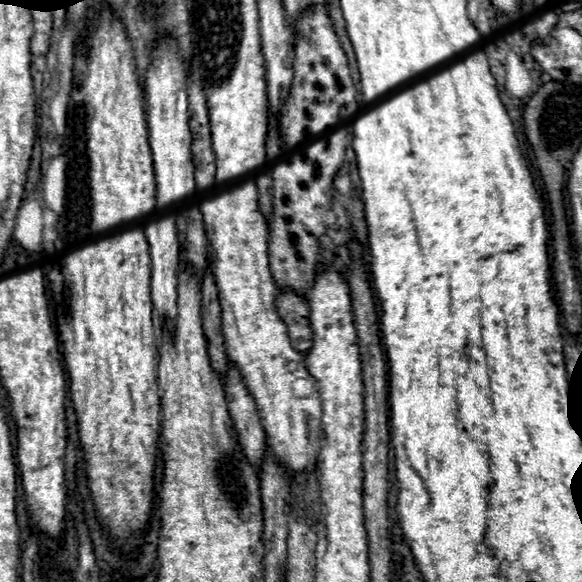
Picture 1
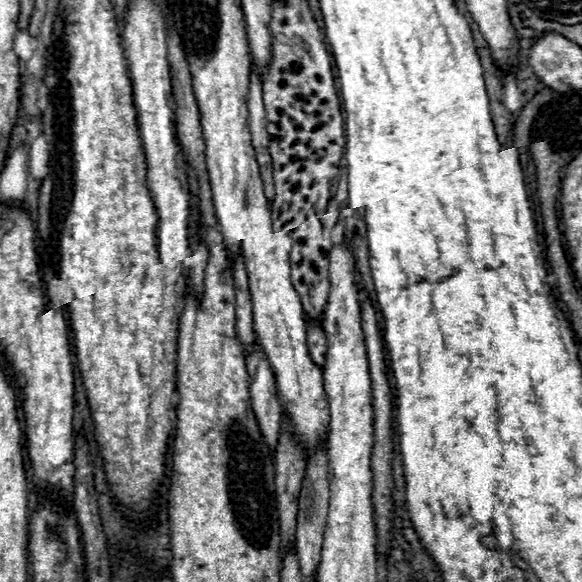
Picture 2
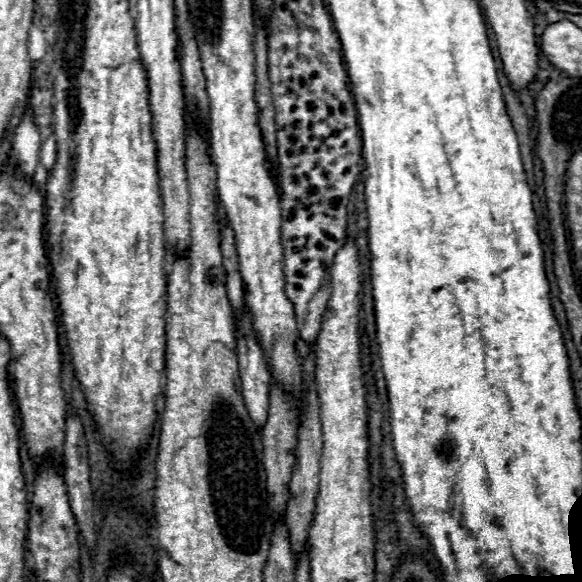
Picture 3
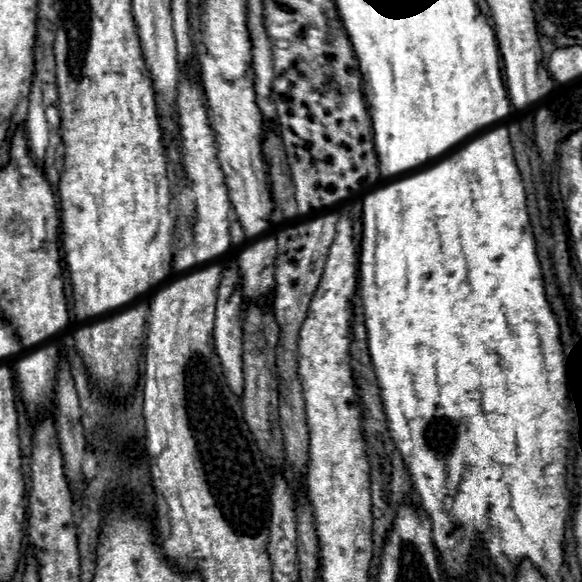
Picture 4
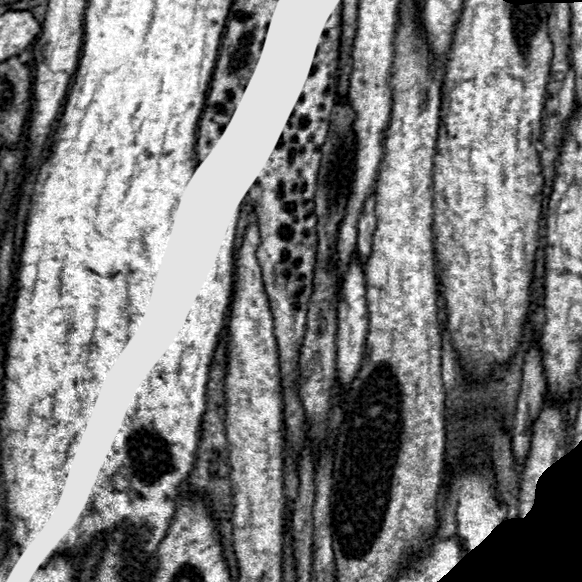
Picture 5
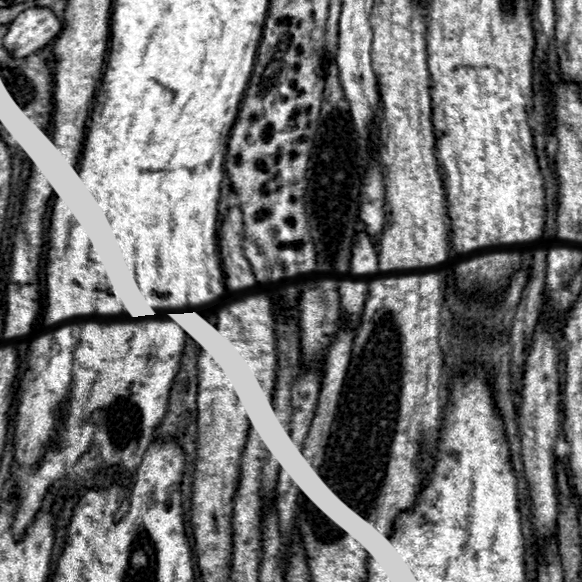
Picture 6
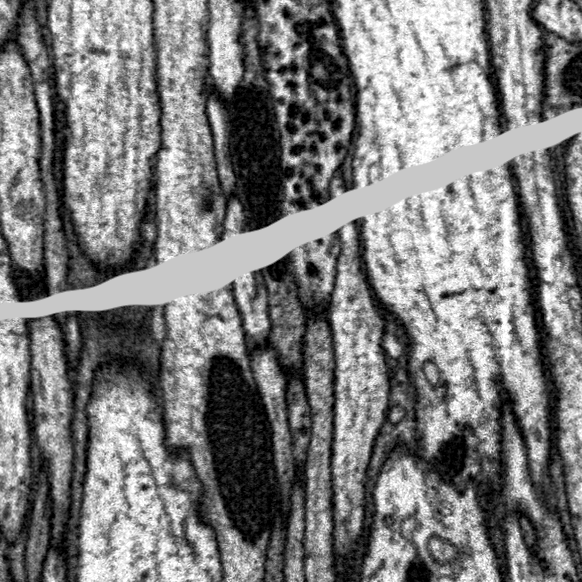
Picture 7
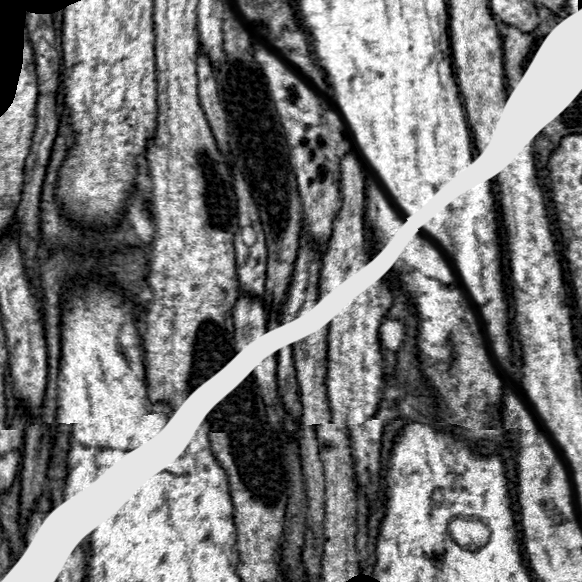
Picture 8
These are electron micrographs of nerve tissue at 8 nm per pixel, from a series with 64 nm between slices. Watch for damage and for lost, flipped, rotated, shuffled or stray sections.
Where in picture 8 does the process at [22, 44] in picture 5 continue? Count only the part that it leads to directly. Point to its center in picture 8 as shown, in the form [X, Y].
[508, 3]

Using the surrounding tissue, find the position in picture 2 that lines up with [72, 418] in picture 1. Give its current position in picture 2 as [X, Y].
[79, 415]

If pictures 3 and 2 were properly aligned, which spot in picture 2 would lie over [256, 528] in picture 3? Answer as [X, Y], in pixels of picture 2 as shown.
[269, 527]

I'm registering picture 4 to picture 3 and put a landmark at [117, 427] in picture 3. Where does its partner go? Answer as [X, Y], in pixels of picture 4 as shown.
[110, 415]

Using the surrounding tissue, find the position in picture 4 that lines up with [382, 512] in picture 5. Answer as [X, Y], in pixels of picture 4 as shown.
[214, 490]

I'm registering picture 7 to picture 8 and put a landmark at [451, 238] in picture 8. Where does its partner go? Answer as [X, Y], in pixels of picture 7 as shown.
[470, 235]

